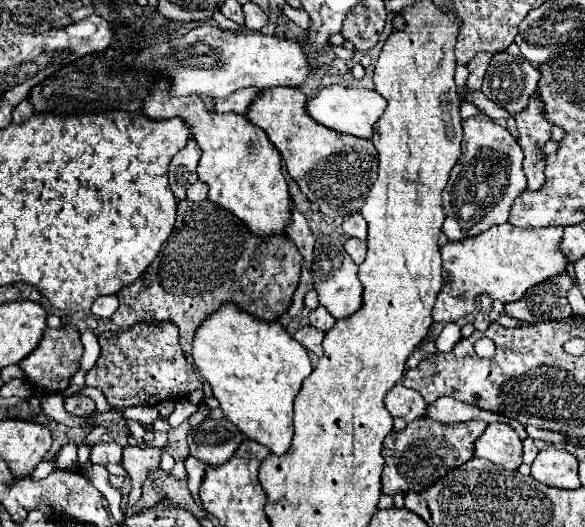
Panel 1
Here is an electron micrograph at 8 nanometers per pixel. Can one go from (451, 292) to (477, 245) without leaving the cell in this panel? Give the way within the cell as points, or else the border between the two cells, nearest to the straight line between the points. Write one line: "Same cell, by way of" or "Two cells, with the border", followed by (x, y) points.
Same cell, by way of (459, 292), (476, 276)

